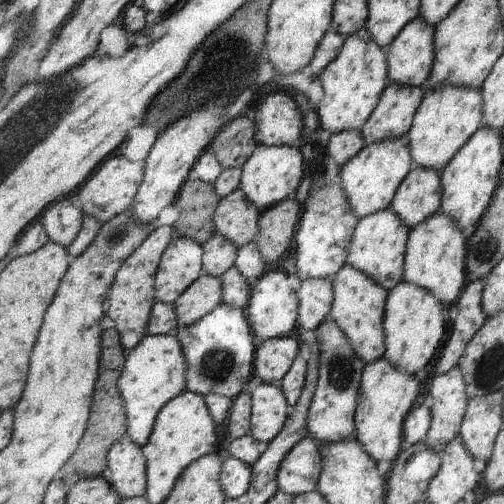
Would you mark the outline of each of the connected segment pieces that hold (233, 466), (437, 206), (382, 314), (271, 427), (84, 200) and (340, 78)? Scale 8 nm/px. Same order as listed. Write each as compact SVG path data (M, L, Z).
M226 455L222 466L220 483L229 499L248 494L252 476L252 466L233 456Z
M415 166L397 189L390 208L414 229L442 210L443 191L441 173Z
M346 265L333 278L334 307L330 318L346 332L355 352L365 364L383 359L386 354L386 302L388 290L354 266Z
M261 381L250 393L252 415L250 435L263 445L271 441L283 430L294 408L288 403L282 387Z
M123 154L109 157L77 190L80 208L85 213L82 229L78 232L75 242L66 248L71 259L80 257L92 245L103 223L108 223L117 215L132 208L139 187L144 181L145 169L146 161L133 162Z
M366 28L346 37L337 58L321 75L324 97L316 111L319 114L319 128L327 129L332 133L363 128L390 83L386 53L387 50L375 42L374 36Z

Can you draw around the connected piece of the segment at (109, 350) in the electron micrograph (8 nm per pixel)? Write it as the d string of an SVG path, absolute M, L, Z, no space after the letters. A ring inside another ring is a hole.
M115 326L106 329L102 334L102 368L96 384L90 423L80 447L63 468L63 480L69 488L82 480L101 477L108 467L110 448L115 443L123 440L128 434L128 416L126 415L125 400L119 384L124 373L126 360L127 356L125 356L125 348L122 345L120 332Z

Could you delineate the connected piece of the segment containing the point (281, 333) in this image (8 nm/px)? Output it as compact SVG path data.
M274 270L265 273L253 285L251 296L246 308L246 314L250 320L254 334L265 342L267 339L278 339L287 337L295 328L299 320L299 300L296 290L289 286L289 275L283 270Z

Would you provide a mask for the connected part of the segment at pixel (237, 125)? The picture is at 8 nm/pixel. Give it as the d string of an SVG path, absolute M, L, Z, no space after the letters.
M243 115L231 118L221 126L209 149L225 169L243 167L257 148L255 133L255 121Z

